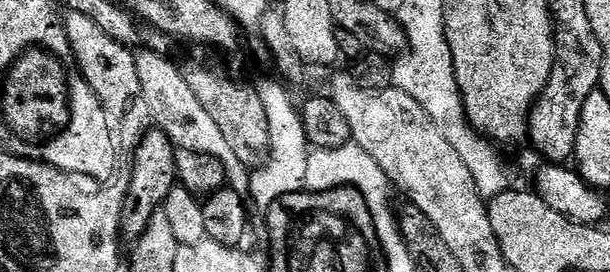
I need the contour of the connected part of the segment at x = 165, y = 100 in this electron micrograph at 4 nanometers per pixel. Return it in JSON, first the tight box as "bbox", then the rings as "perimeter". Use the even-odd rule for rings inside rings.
{"bbox":[135,49,250,194],"perimeter":[[[149,49],[139,50],[135,54],[135,65],[138,73],[139,85],[146,101],[151,122],[160,129],[173,145],[183,152],[201,153],[205,157],[216,160],[224,169],[224,178],[227,186],[238,194],[247,194],[250,190],[250,169],[238,159],[223,138],[218,123],[211,118],[202,103],[195,98],[194,91],[190,89],[187,76],[163,54],[155,53]]]}

